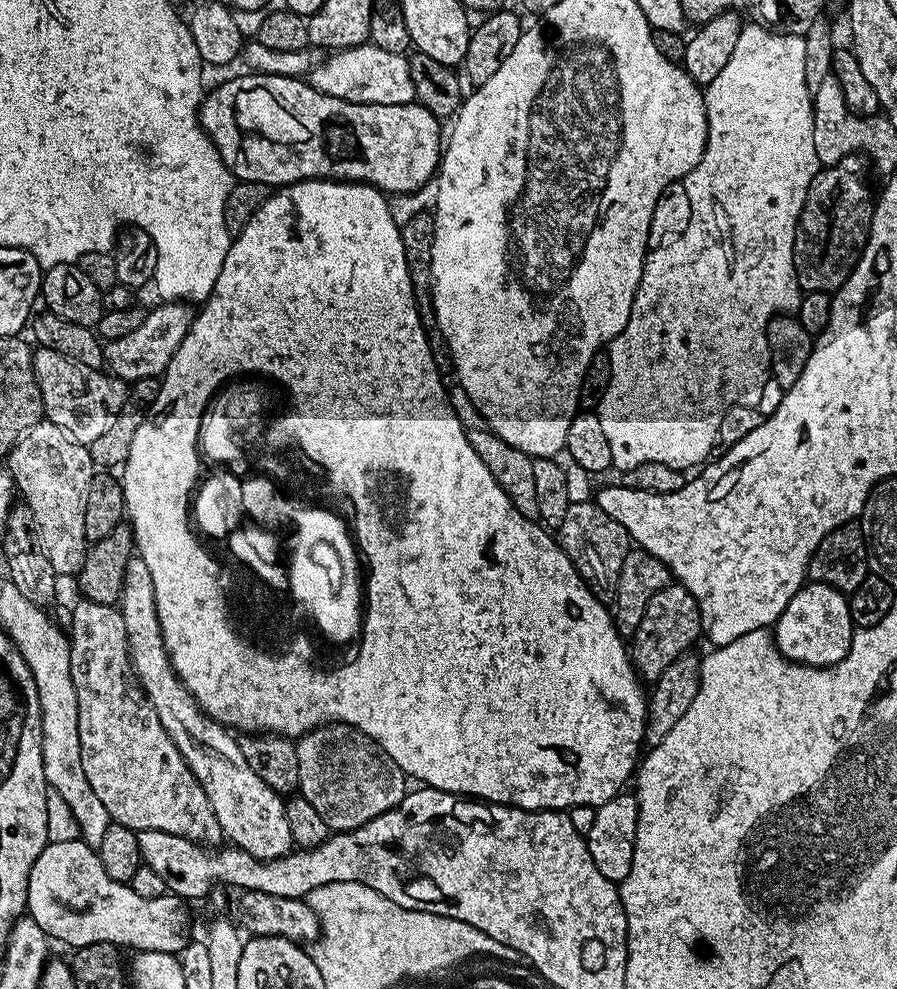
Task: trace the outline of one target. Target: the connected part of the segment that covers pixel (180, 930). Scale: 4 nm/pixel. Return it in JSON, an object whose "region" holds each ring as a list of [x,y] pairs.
{"region":[[[83,841],[49,842],[35,860],[28,875],[27,913],[53,941],[60,941],[71,949],[94,945],[98,942],[115,944],[135,951],[179,955],[191,943],[192,916],[187,901],[165,892],[158,898],[144,898],[131,885],[114,882],[102,867],[99,853]]]}

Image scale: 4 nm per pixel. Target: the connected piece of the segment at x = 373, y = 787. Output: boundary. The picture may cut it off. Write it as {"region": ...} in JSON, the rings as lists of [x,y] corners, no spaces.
{"region":[[[321,724],[313,732],[299,737],[296,740],[296,749],[299,795],[304,796],[306,802],[310,802],[314,810],[318,810],[318,814],[322,814],[322,822],[326,822],[326,826],[333,833],[349,832],[358,826],[366,826],[366,822],[386,814],[392,808],[399,808],[409,791],[409,781],[398,762],[394,762],[394,758],[390,758],[390,754],[382,750],[382,746],[378,746],[374,738],[362,734],[362,730],[349,724]]]}

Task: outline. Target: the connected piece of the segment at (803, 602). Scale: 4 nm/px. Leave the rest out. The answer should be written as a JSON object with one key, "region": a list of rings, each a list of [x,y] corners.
{"region":[[[805,583],[794,598],[790,598],[788,611],[780,615],[774,625],[776,647],[788,660],[808,664],[811,668],[830,668],[842,662],[850,650],[854,625],[848,609],[848,596],[834,586]]]}

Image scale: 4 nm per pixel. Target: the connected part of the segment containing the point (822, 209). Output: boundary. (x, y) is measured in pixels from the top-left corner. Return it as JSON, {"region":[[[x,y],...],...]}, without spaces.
{"region":[[[859,154],[847,156],[837,164],[817,172],[812,180],[794,238],[794,270],[804,292],[835,293],[836,289],[846,282],[846,278],[854,270],[864,252],[872,225],[874,200],[874,192],[868,189],[868,180],[864,177],[864,164],[866,168],[865,157]]]}

